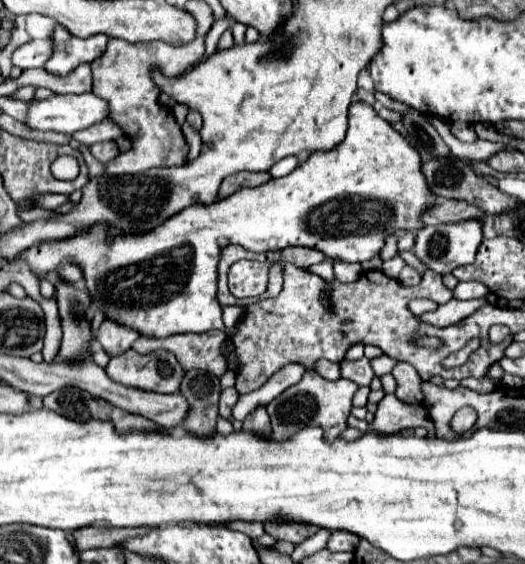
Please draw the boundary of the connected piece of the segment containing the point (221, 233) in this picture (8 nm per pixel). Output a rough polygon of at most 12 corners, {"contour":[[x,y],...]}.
{"contour":[[364,102],[288,176],[106,244],[84,270],[142,336],[224,328],[222,240],[366,262],[434,206],[420,154]]}

